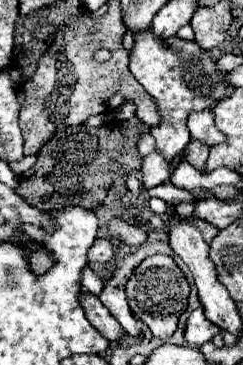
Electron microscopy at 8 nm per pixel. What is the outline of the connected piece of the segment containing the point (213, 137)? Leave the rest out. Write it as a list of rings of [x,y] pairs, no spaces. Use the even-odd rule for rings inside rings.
[[[194,111],[194,115],[188,117],[188,129],[190,129],[192,139],[208,147],[216,147],[226,141],[226,135],[222,135],[214,125],[212,111],[198,111],[198,113]]]

